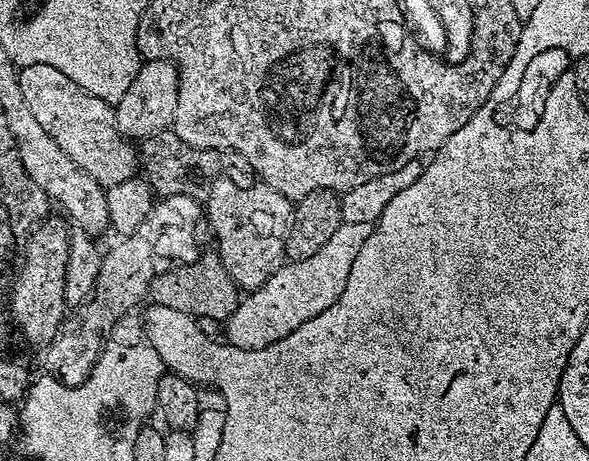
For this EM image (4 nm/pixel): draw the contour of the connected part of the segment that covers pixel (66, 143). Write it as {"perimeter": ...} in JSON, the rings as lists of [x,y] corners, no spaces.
{"perimeter":[[[44,64],[23,67],[19,71],[18,81],[24,97],[24,107],[28,109],[30,116],[34,116],[34,120],[54,139],[58,148],[62,148],[62,152],[69,161],[87,178],[92,179],[101,188],[107,188],[122,184],[127,178],[133,177],[137,173],[136,162],[127,148],[129,145],[116,131],[116,115],[109,103],[90,96],[84,90],[79,90],[70,79]]]}

